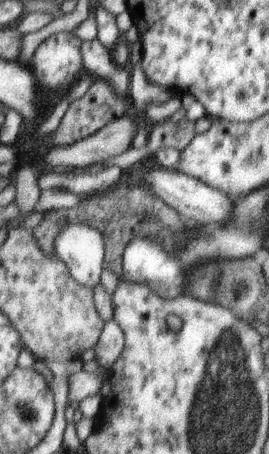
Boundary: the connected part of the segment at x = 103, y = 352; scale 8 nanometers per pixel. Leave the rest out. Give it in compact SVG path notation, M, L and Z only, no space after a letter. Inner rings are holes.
M114 319L105 326L97 346L97 362L101 368L111 370L122 358L126 348L126 332L118 320Z

